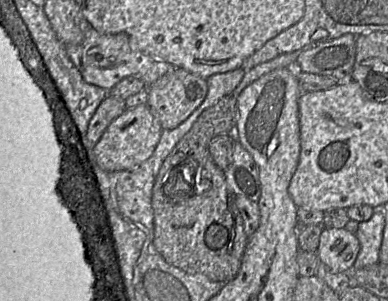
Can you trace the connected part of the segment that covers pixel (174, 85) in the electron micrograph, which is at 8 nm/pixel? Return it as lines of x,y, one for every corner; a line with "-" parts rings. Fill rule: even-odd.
173,68
147,88
147,105
164,130
182,124
208,93
207,80
180,68

